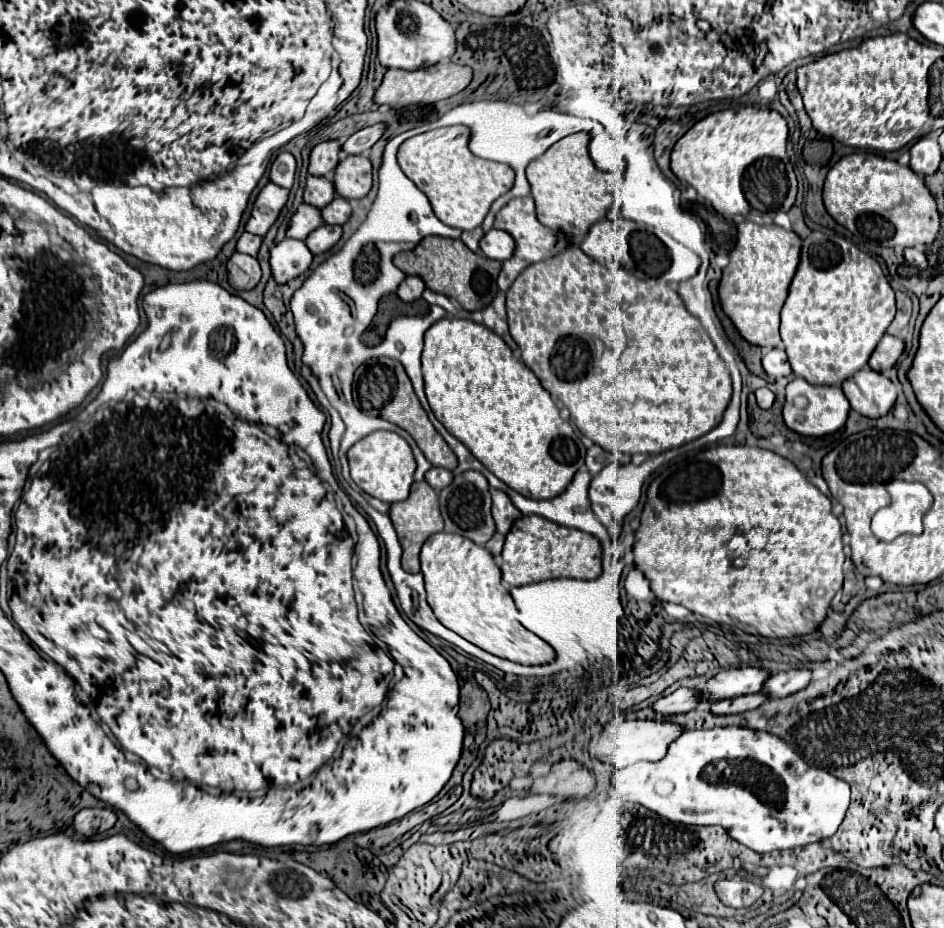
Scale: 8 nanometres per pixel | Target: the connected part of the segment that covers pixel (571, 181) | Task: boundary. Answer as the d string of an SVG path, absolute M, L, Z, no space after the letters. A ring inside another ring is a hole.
M576 132L560 142L552 144L540 158L536 158L526 168L526 178L532 188L532 198L536 202L538 220L568 236L586 236L588 228L606 218L610 210L610 174L600 172L588 154L590 136L586 132Z

